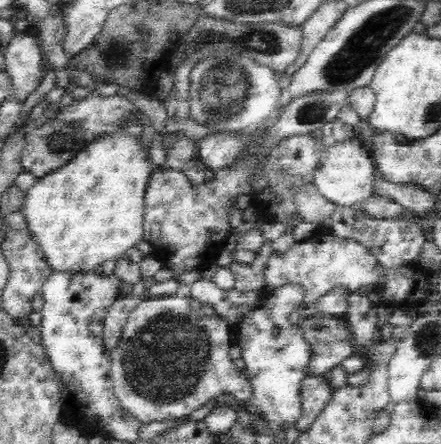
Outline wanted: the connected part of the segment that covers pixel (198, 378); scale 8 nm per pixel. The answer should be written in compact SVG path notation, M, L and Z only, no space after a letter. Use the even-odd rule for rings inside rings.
M186 293L183 296L160 296L158 298L145 298L143 297L136 307L128 314L126 321L122 324L122 331L118 341L111 347L111 370L113 377L113 390L112 395L117 401L120 409L124 413L128 413L136 423L140 425L148 424L149 422L160 422L168 419L185 418L192 412L201 408L209 399L219 396L221 393L233 393L242 404L248 405L253 399L253 387L248 377L236 367L234 364L234 356L230 353L229 348L232 343L229 338L231 327L224 321L220 314L216 313L196 313L190 307L190 298Z

